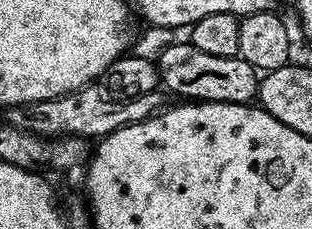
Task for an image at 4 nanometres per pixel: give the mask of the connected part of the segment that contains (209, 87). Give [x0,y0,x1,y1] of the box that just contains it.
[158,40,261,104]

